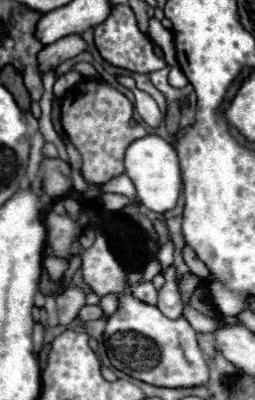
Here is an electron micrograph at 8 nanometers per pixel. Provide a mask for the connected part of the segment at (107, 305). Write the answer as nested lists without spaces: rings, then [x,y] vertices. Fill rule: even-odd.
[[[108,294],[108,296],[104,296],[104,298],[100,300],[98,306],[104,310],[104,318],[110,318],[110,316],[116,312],[116,308],[118,308],[118,298],[112,296],[112,294]]]

